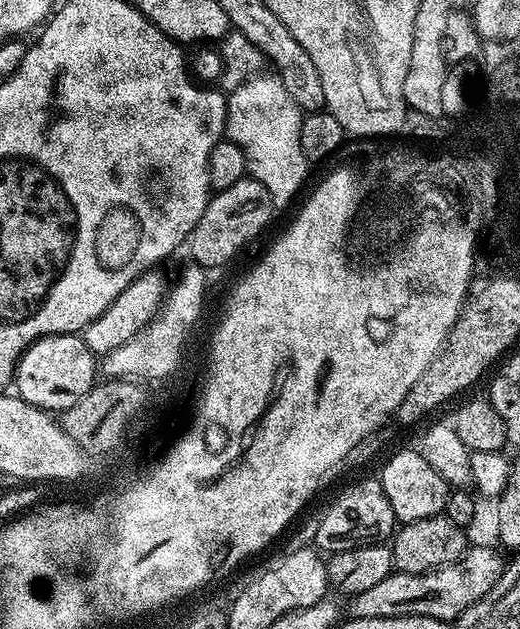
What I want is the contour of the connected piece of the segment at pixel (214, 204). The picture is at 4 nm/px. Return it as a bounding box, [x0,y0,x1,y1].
[187,179,275,270]

